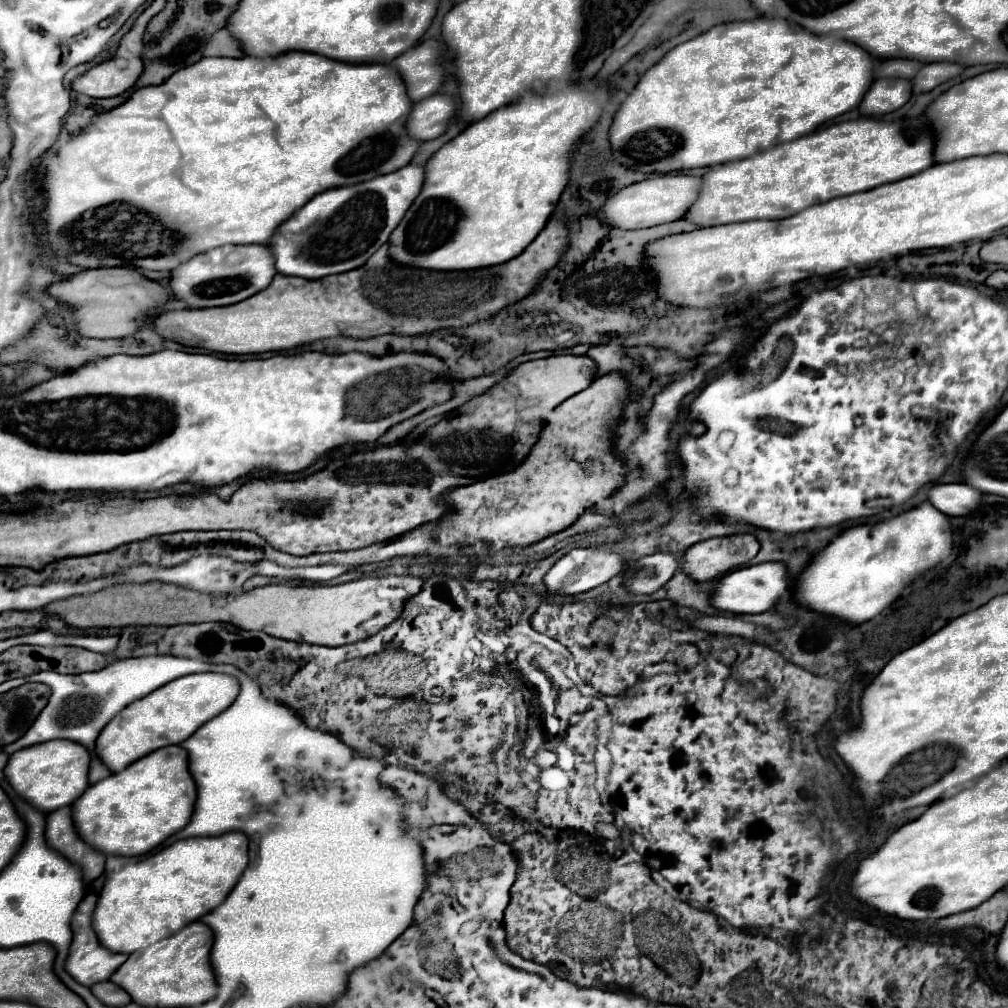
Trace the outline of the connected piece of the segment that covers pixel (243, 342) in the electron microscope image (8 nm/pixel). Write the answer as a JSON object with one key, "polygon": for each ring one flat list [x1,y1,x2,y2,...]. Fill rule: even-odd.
{"polygon":[[552,217,540,235,518,257,496,267,474,271,424,271,398,265,388,259,388,245,382,245,382,249,378,249,378,253,374,253,366,265,352,269,350,273,314,281,276,275,262,293,256,293,238,305,218,309,162,311,152,323,154,331,164,339,226,355,282,351,336,335,422,335,434,329,464,327,474,321,488,319,508,303,516,303,530,295,536,283,558,263,562,249,566,249,566,241,568,229,560,219],[390,319,404,323,394,325]]}

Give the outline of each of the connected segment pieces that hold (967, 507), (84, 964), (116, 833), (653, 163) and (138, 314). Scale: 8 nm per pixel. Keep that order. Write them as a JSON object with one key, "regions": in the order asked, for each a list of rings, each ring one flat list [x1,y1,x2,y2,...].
{"regions":[[[950,483,950,485,934,485,928,491,928,501,942,511,944,515,968,515,980,505,982,493,972,489,966,483]],[[88,893,82,903,78,905,76,913,74,913,74,921,72,921,72,943,70,943,70,953,68,953,68,959,66,959,66,971,84,987,92,987,94,983,100,983,100,981,106,981,110,979,110,975,118,969,118,965,122,965,128,955,120,955,120,953,110,953,108,949,102,949,102,945,98,945,98,939,94,937,94,931,90,929,90,913,94,911,94,905,96,905,96,895,94,893]],[[170,745,90,785,82,797,74,801,72,819,76,833,92,849,116,857,138,857,150,853,170,835,186,827,194,811,194,801,196,789,188,773,186,751,178,745]],[[754,19,754,21,736,21,736,23,724,23,716,25,710,31,670,49,654,67,650,67,638,81,638,85,632,89,632,93,626,95,618,111,614,113,614,121,610,125,608,141,614,159,640,173,672,173,672,171,682,171,682,169,698,169,698,167,712,167,728,161,738,161,752,157,764,149,770,149,778,143,786,143,792,139,798,139,802,135,812,133,818,125,822,125,828,119,834,119,854,107,860,105,866,89,872,83,872,61,870,55,866,55,864,49,856,49,854,43,842,41,838,37,818,37,814,33,806,33,802,27,794,27,786,19]],[[130,267,80,271,76,275,52,283,46,293,72,307,72,315,76,321,74,327,82,337,96,339,132,335,144,317,152,315,160,305,168,301,168,291,162,285,146,279,140,271]]]}

